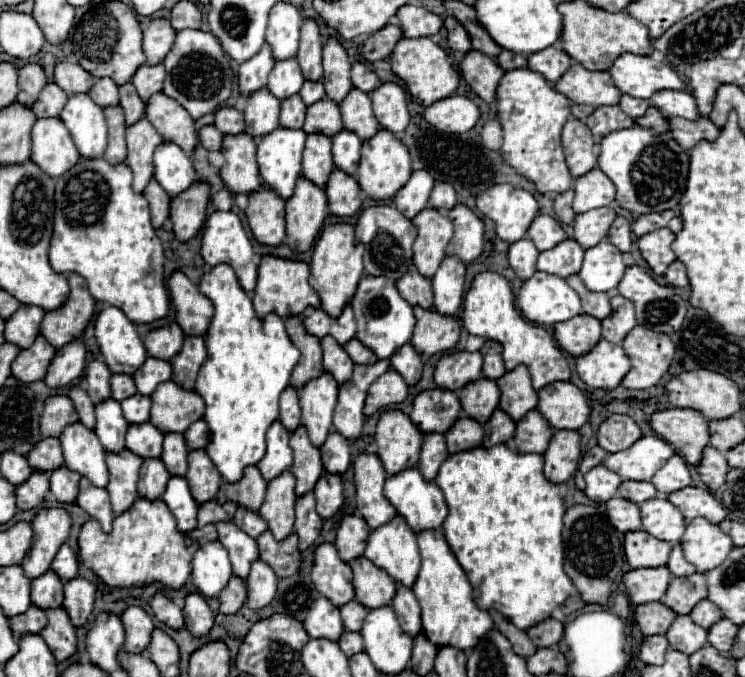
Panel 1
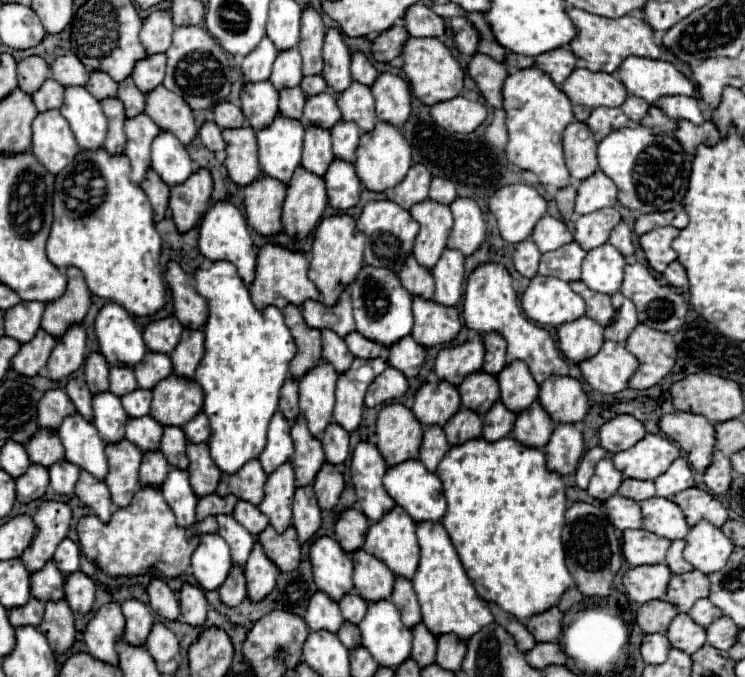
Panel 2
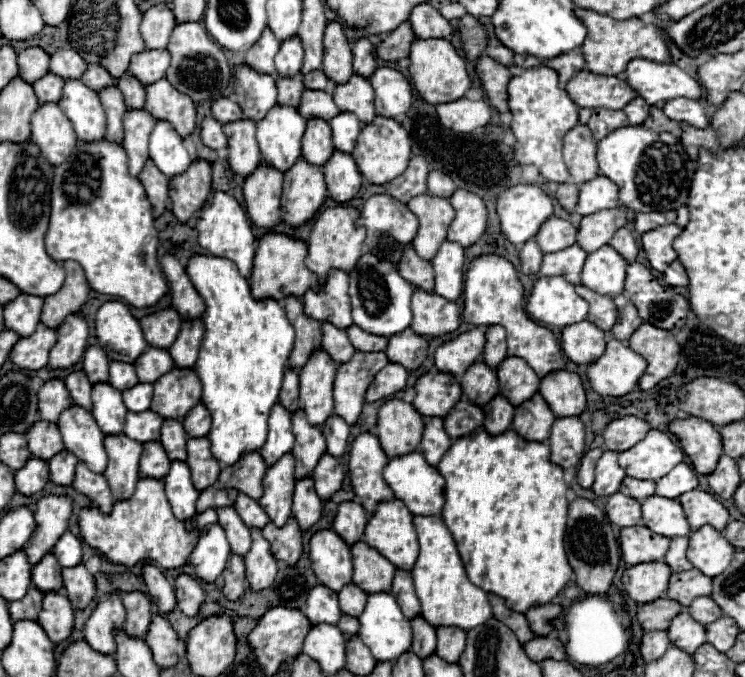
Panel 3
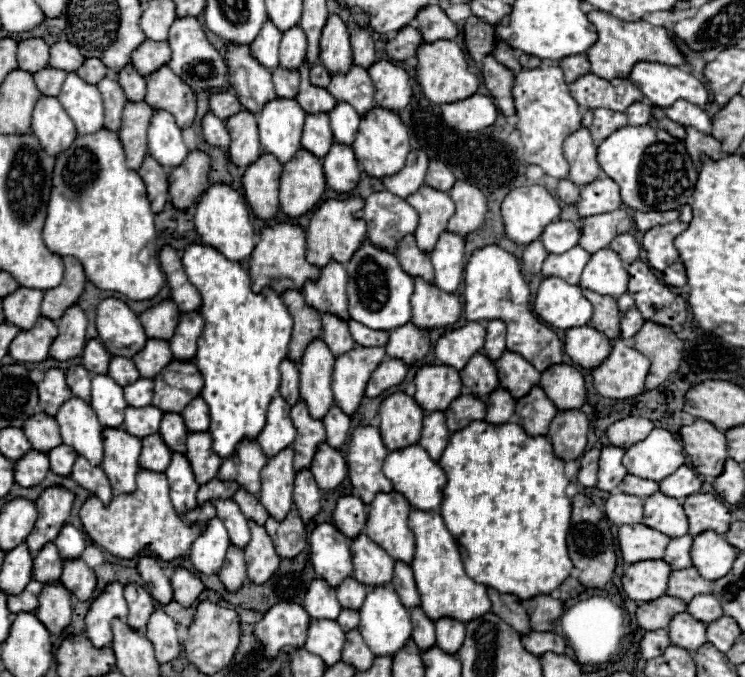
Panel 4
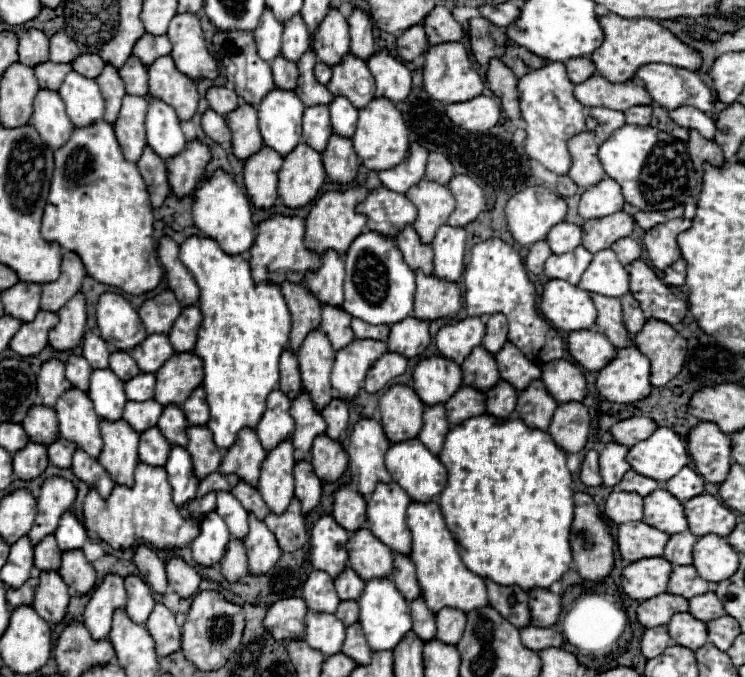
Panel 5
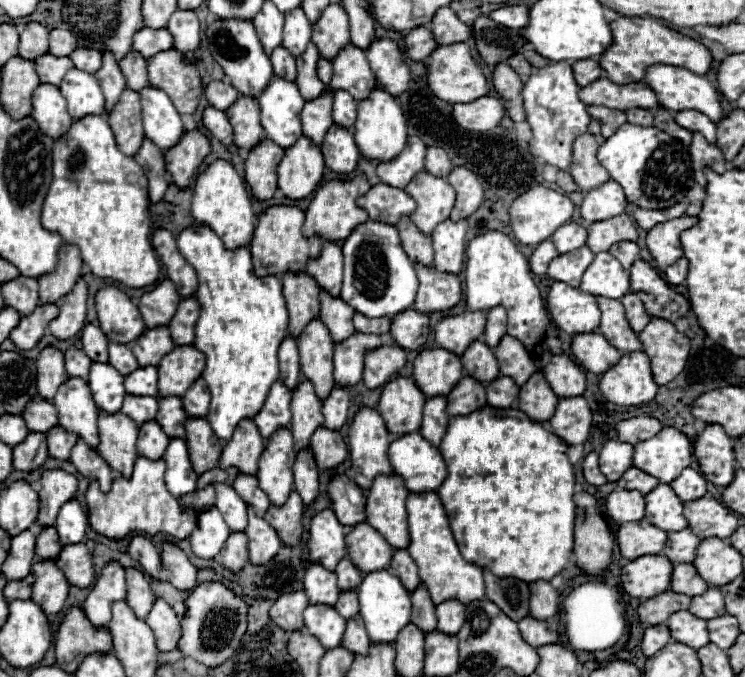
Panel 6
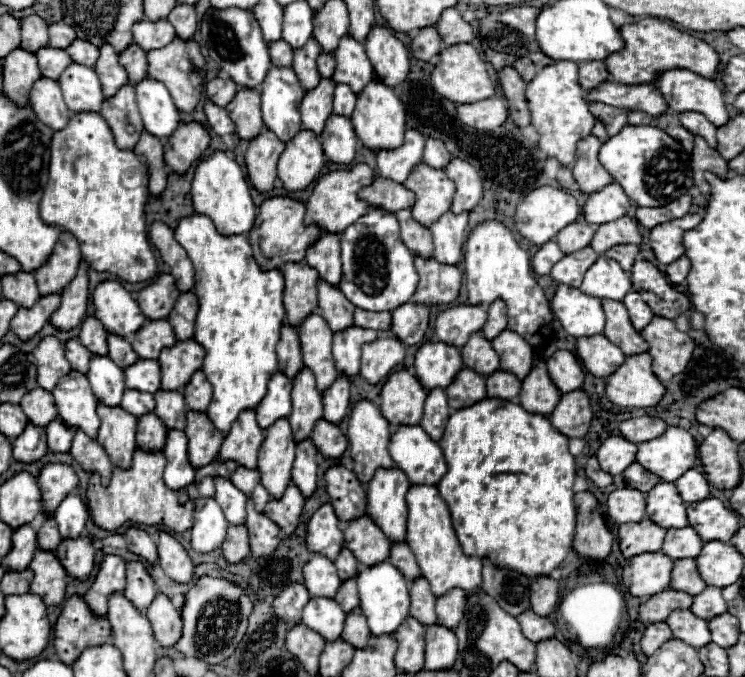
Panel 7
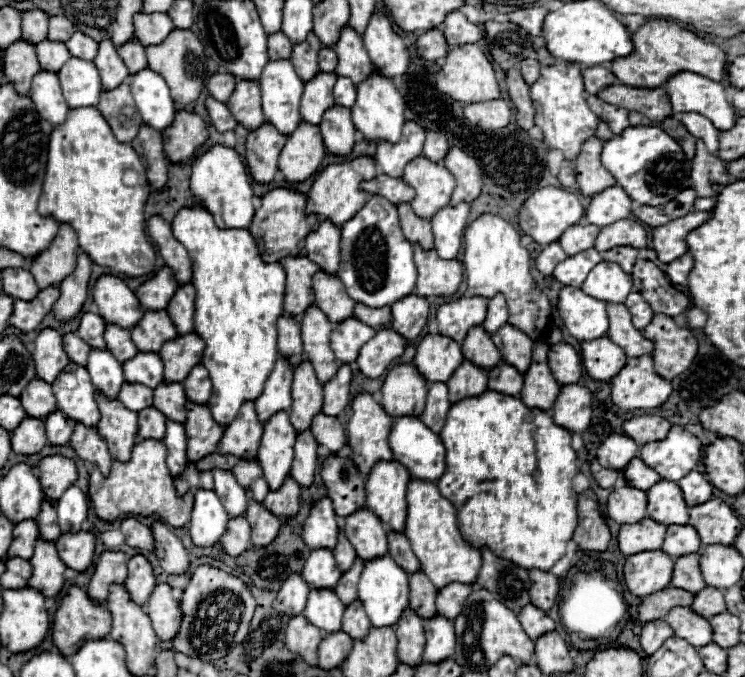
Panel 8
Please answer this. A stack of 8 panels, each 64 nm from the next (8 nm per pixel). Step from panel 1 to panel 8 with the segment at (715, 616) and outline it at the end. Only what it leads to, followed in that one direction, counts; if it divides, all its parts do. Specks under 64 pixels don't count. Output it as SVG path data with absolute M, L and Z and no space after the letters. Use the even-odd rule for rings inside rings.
M706 586L704 592L694 596L692 602L692 610L704 618L710 618L714 614L722 614L726 612L726 600L724 600L724 592L716 590L712 586Z

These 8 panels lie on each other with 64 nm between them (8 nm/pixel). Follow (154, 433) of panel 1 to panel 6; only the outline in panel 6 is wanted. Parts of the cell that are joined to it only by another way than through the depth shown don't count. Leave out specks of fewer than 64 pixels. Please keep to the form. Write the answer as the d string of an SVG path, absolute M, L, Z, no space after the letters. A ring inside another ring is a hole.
M126 396L120 410L132 420L136 420L136 424L142 424L156 418L158 400L154 396Z

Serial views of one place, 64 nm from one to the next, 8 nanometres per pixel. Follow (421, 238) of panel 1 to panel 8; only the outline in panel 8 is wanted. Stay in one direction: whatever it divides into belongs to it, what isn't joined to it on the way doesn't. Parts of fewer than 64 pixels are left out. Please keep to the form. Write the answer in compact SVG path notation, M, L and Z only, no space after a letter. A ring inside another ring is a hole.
M416 156L408 168L404 168L404 182L416 190L412 208L418 216L432 218L444 204L450 202L454 192L454 178L444 164L432 162L426 156Z

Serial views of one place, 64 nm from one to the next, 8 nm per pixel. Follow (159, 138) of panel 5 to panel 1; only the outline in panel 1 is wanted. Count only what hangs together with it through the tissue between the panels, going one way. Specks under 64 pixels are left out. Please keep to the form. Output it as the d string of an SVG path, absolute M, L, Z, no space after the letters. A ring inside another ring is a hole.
M162 142L160 148L156 148L154 168L154 178L160 182L170 198L184 192L198 178L190 156L174 142Z

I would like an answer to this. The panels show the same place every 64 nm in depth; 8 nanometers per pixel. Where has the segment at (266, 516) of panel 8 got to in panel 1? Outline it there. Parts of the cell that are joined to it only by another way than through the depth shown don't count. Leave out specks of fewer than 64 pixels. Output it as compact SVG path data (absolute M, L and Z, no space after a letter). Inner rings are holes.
M256 558L252 562L252 570L248 574L246 580L246 588L248 588L248 608L264 608L266 604L272 602L272 596L276 594L276 586L278 586L278 576L276 572L262 562L260 558Z

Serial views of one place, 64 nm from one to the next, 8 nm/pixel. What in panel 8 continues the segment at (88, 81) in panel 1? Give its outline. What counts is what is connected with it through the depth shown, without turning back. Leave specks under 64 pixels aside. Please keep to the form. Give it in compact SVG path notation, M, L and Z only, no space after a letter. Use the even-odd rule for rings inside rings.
M50 16L50 32L48 32L50 40L66 42L72 34L74 34L74 24L66 16Z

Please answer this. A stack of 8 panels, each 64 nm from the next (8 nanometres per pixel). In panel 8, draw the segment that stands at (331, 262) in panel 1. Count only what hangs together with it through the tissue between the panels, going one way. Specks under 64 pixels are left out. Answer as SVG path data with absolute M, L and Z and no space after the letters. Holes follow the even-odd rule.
M358 156L358 158L346 160L346 162L324 166L312 182L312 188L310 188L308 200L306 200L306 210L320 214L320 216L332 220L334 224L348 222L368 202L368 194L360 188L360 182L370 180L376 174L378 174L378 168L376 168L376 160L372 156Z

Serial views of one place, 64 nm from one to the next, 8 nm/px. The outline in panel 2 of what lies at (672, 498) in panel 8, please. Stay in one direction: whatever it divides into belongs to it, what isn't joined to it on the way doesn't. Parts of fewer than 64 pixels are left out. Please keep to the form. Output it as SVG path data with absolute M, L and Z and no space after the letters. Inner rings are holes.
M648 498L640 502L640 508L642 528L648 532L654 532L668 540L680 540L690 530L680 506L668 498Z

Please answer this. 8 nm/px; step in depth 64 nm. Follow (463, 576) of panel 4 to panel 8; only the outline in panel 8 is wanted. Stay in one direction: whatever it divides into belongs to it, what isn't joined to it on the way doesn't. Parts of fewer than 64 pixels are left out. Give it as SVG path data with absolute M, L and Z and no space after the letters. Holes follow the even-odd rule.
M410 478L406 488L406 500L408 500L408 516L404 534L408 536L412 550L420 560L422 572L432 580L432 584L436 588L442 588L450 582L476 582L482 564L480 550L474 548L470 542L466 542L464 536L460 534L456 508L450 500L446 500L438 492L436 482Z

